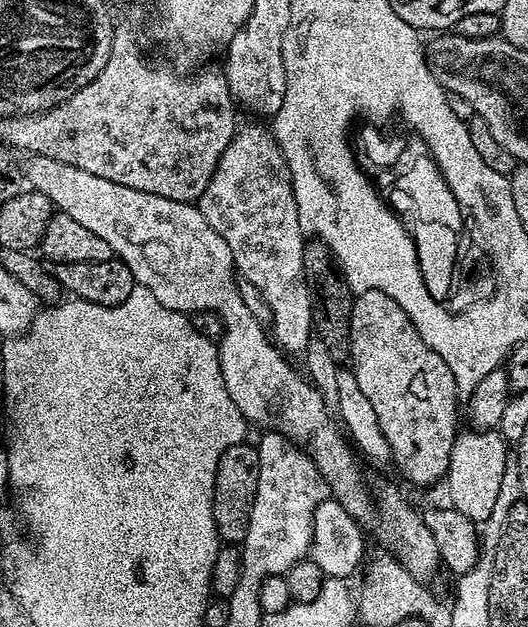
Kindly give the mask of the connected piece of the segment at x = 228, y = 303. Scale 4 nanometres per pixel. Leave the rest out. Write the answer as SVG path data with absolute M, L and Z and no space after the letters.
M31 154L27 159L30 160L21 164L25 182L33 190L44 193L44 197L48 197L58 211L68 213L68 217L75 218L91 233L96 233L96 237L104 237L104 241L108 241L108 245L114 250L115 256L126 263L128 269L132 269L135 284L148 289L148 293L152 293L152 297L156 297L160 305L183 313L218 311L218 319L222 322L222 339L217 340L220 371L224 373L228 397L236 401L236 409L240 409L247 421L251 424L263 423L263 428L266 429L277 428L283 435L304 445L305 450L310 452L312 461L326 478L329 494L340 505L344 505L344 509L348 509L350 516L363 528L371 527L375 537L379 539L377 542L390 551L408 573L418 580L426 581L429 575L440 571L436 541L432 541L432 533L428 533L428 525L424 525L421 514L417 510L414 512L402 500L401 493L390 487L379 497L378 507L374 504L374 495L362 476L361 465L358 464L359 456L345 430L332 414L331 408L326 407L317 388L301 375L302 380L286 364L287 356L272 342L267 328L262 327L256 317L252 317L248 305L244 305L238 288L232 249L228 249L224 237L220 237L220 233L216 233L216 229L212 229L212 225L204 221L204 213L200 213L195 204L172 201L168 197L144 193L140 189L128 189L128 185L104 181L104 177L96 177L96 173L84 173L84 169L76 169L76 165L64 165L64 161L52 161L52 157Z

